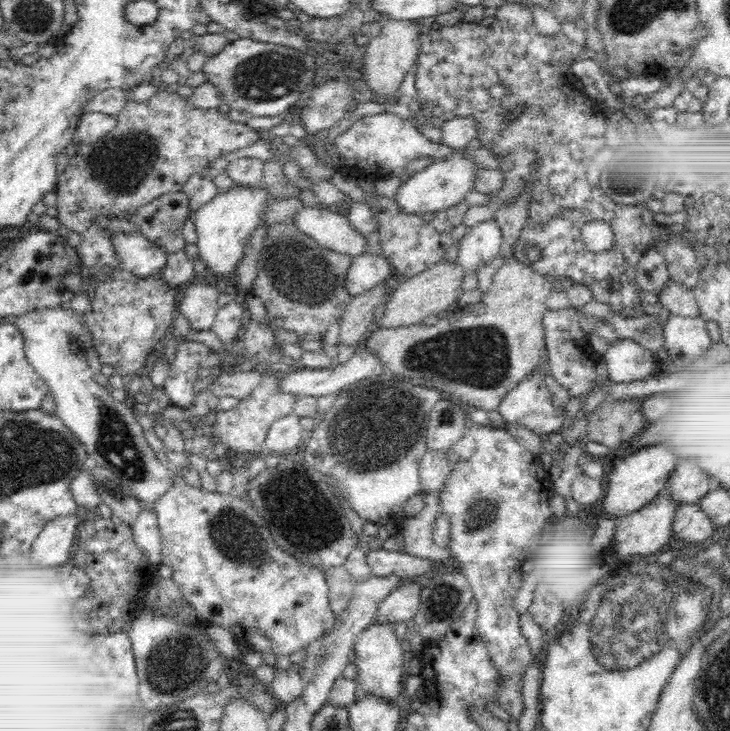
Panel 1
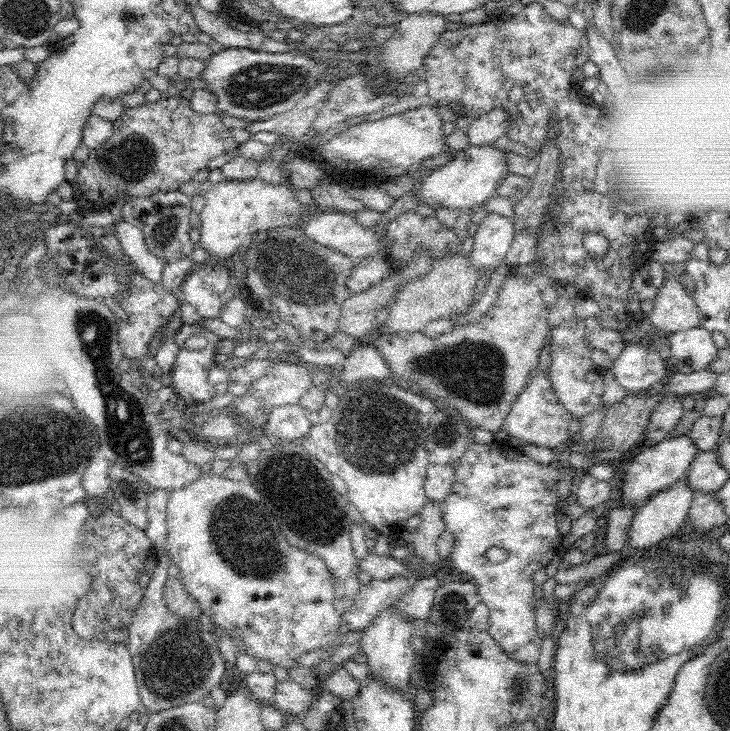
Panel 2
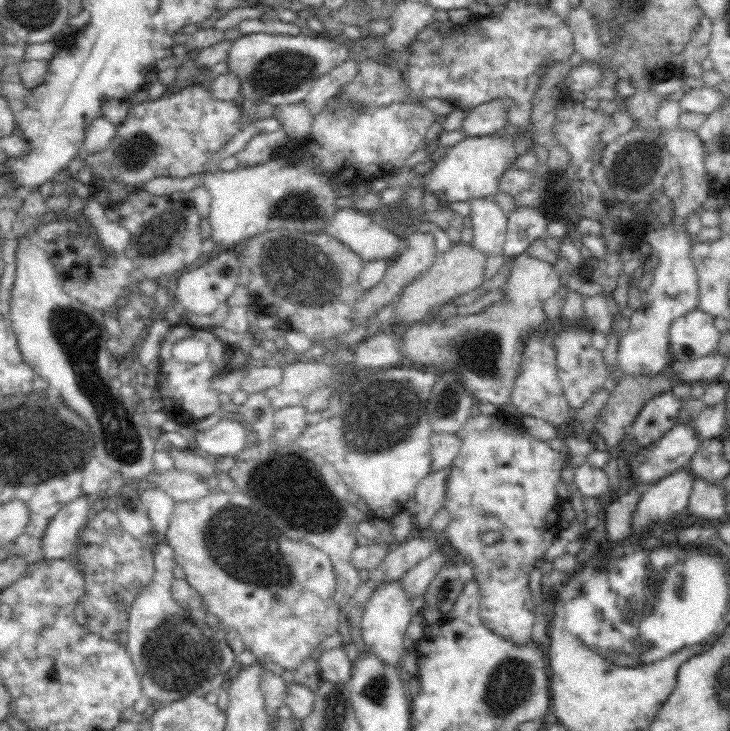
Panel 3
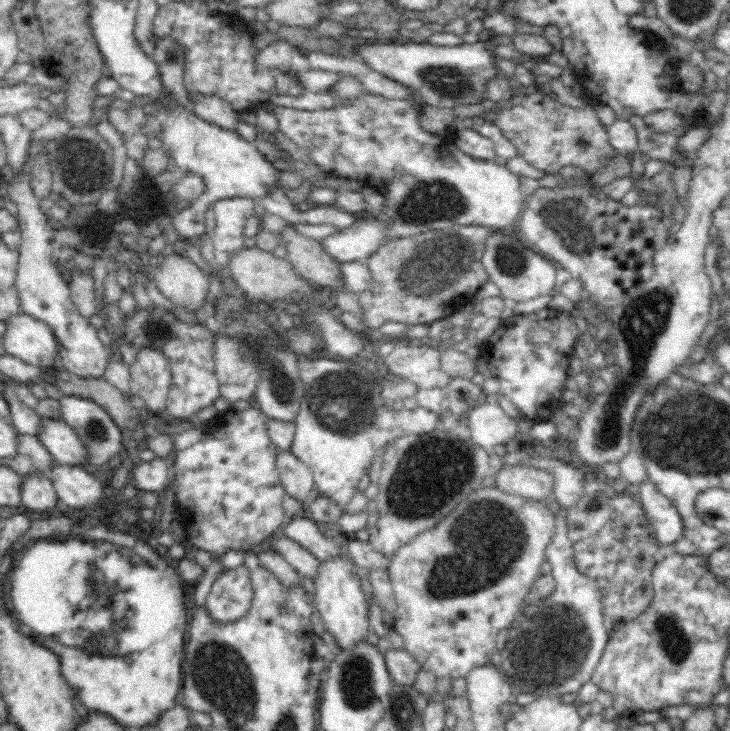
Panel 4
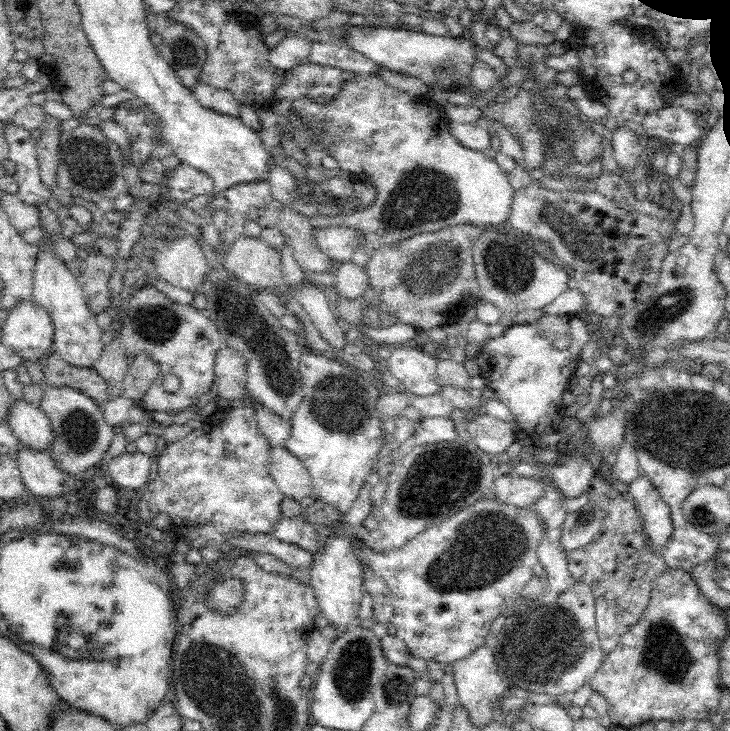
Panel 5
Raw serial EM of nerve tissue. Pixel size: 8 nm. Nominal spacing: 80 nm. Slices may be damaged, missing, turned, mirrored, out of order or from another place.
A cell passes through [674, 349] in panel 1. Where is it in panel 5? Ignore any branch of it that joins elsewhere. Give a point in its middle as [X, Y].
[28, 331]

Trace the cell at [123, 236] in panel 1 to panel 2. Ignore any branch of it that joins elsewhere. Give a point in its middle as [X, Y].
[130, 237]

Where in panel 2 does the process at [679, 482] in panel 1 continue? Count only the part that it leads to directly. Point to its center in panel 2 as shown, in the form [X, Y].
[706, 474]

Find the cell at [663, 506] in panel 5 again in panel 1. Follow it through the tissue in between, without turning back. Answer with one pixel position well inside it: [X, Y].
[52, 548]

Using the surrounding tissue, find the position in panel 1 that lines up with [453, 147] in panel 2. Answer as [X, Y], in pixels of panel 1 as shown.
[439, 146]

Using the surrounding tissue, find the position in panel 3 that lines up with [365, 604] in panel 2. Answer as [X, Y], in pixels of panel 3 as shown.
[361, 598]

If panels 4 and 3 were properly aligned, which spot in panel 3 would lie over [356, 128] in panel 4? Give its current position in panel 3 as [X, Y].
[367, 122]

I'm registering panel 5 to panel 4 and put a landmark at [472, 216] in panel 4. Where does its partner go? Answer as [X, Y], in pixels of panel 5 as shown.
[465, 219]

